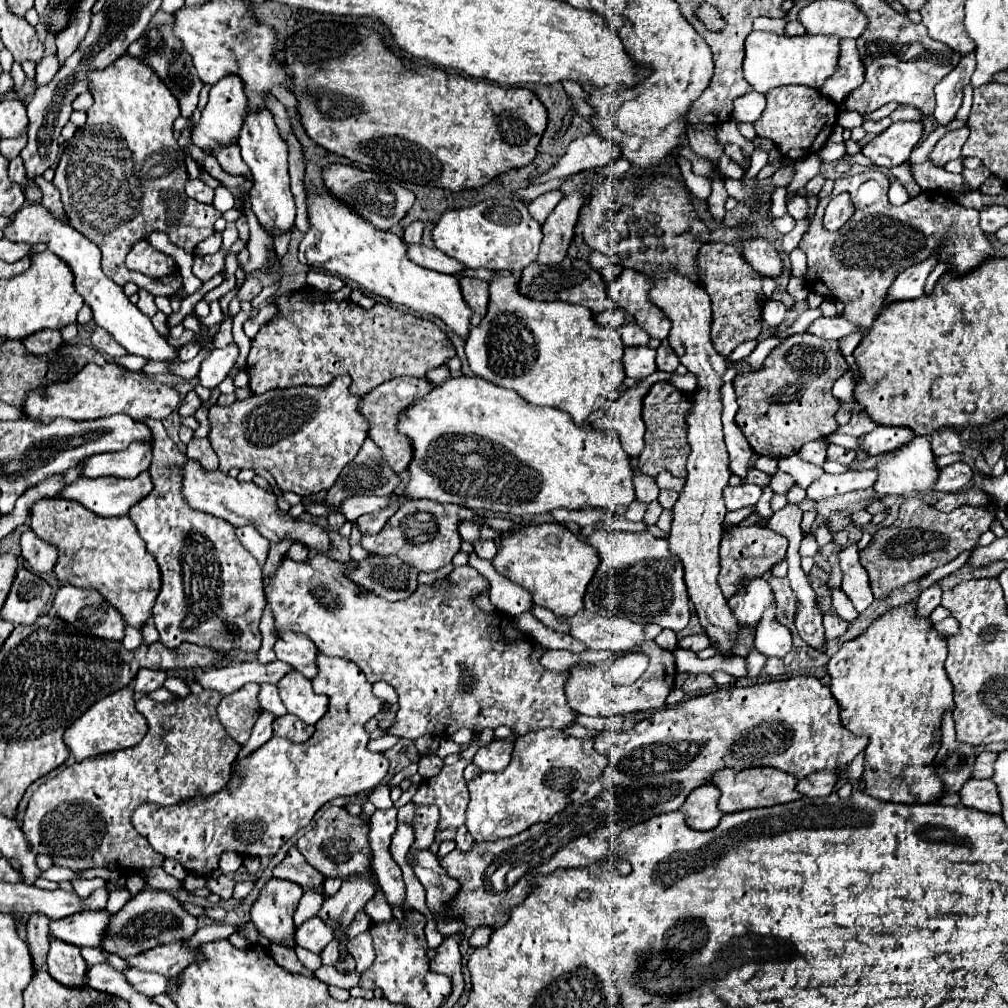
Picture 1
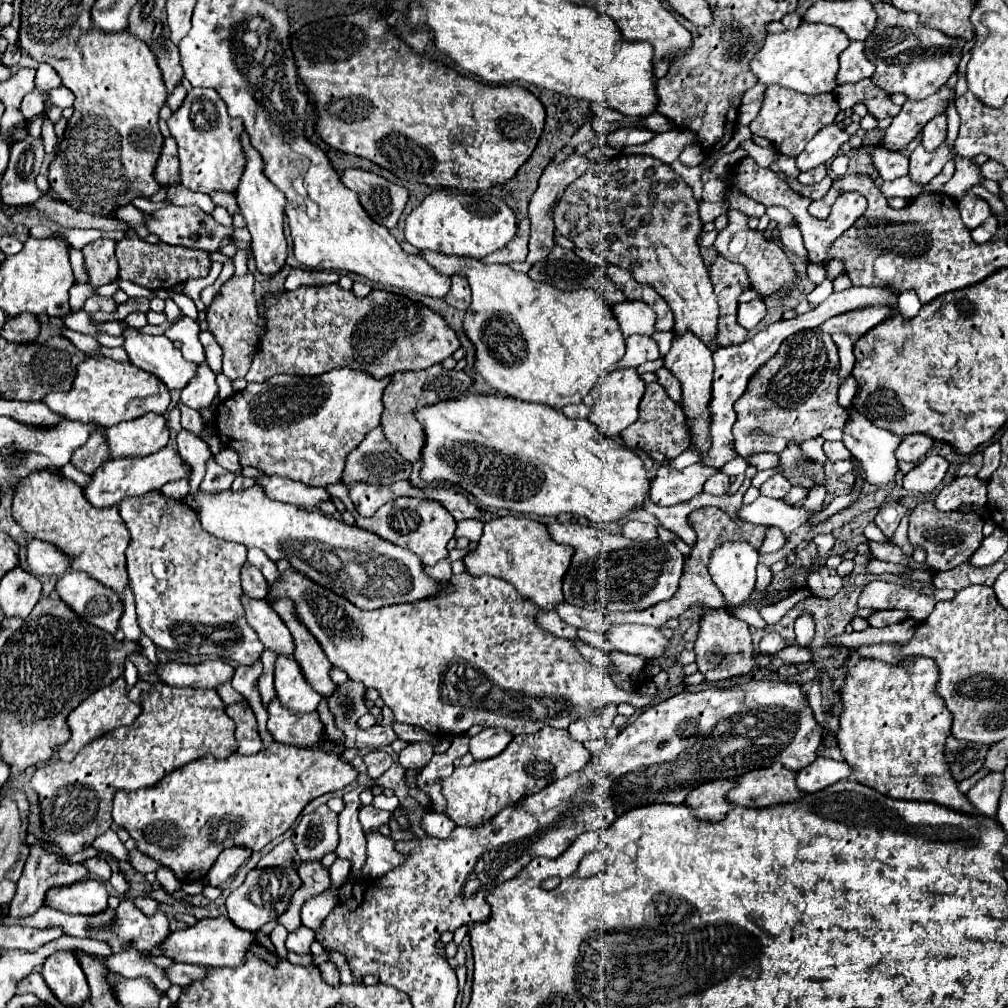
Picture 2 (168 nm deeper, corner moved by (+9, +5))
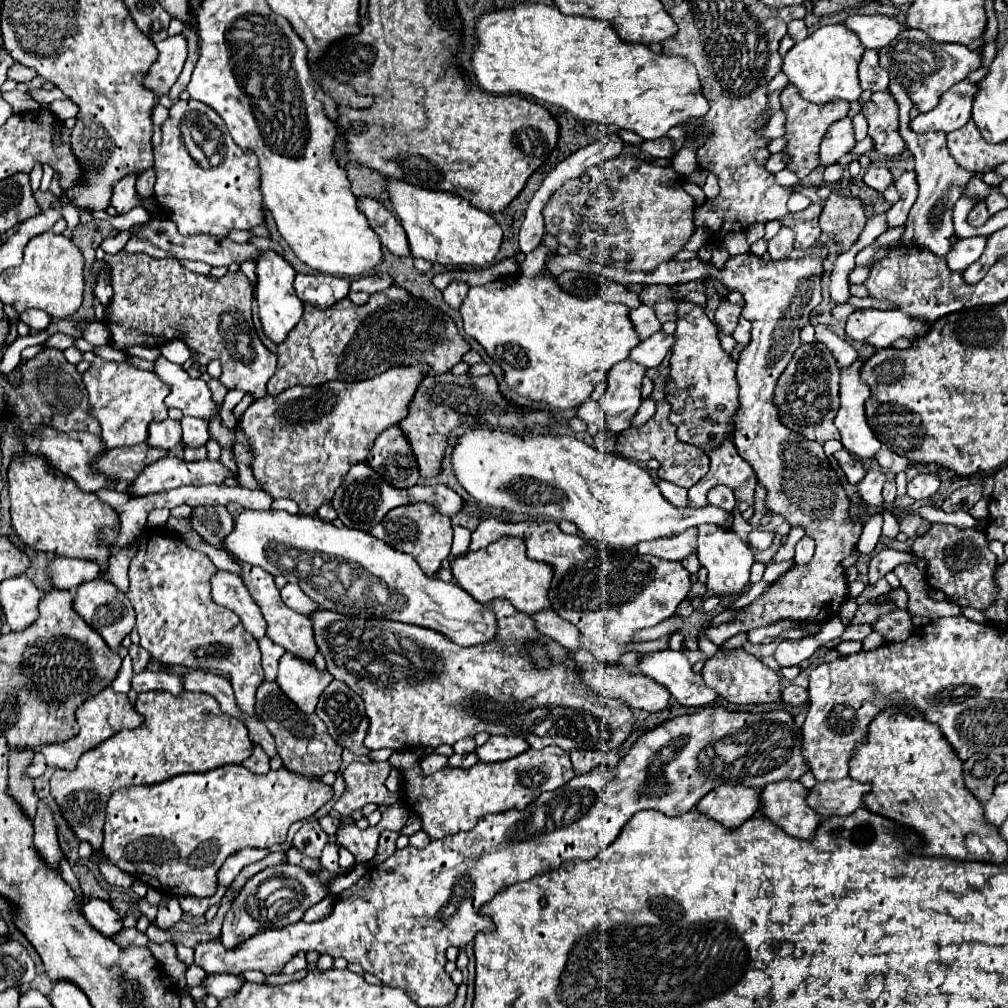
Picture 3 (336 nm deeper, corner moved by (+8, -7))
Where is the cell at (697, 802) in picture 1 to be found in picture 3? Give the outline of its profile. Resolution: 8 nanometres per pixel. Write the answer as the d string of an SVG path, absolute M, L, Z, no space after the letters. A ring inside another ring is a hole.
M741 784L719 786L717 790L711 790L705 798L701 798L697 808L723 826L737 828L761 810L761 790Z

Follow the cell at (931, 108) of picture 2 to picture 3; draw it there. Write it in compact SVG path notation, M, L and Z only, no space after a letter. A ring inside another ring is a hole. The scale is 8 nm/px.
M971 80L955 84L953 88L949 88L949 92L941 96L935 110L919 114L915 120L911 120L911 128L915 132L929 132L929 130L953 132L965 126L971 120L971 108L977 90L979 90L977 84Z

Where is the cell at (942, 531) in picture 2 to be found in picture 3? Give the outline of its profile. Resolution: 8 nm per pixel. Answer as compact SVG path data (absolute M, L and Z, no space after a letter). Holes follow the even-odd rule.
M931 524L927 534L913 542L913 552L927 560L927 584L935 590L943 590L947 598L955 598L955 604L961 608L971 606L985 612L997 602L997 558L989 550L985 532L973 528L953 528L947 524Z

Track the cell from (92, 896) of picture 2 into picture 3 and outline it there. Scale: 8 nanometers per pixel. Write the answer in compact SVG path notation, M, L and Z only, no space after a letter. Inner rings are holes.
M89 900L83 904L81 910L83 910L87 922L91 922L91 926L95 930L99 930L101 934L105 934L109 938L123 930L121 916L105 900Z

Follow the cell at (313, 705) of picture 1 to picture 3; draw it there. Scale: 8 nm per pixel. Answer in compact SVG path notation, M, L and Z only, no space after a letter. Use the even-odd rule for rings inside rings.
M285 652L279 660L277 684L305 714L315 712L317 700L331 680L333 676L327 670L321 672L313 662L297 658L295 654Z

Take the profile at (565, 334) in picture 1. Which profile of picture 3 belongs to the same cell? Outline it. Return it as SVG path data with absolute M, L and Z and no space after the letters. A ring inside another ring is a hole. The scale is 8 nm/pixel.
M513 276L511 284L503 280L469 288L459 309L465 332L475 338L487 354L505 370L505 382L521 396L545 402L551 410L569 410L589 400L593 388L607 376L613 364L625 360L639 344L639 334L629 320L625 304L605 302L603 298L577 298L565 292L553 276Z

